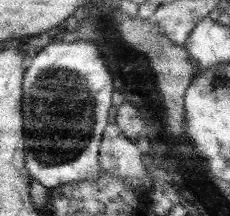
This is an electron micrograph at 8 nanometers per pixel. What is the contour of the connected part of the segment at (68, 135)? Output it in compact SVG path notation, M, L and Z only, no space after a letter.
M55 42L25 63L22 91L24 169L46 189L98 177L98 146L111 108L112 80L100 50L91 42Z

